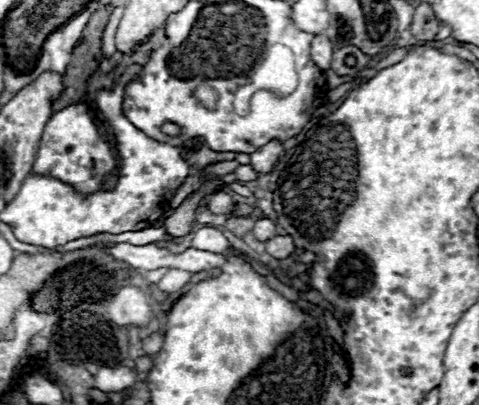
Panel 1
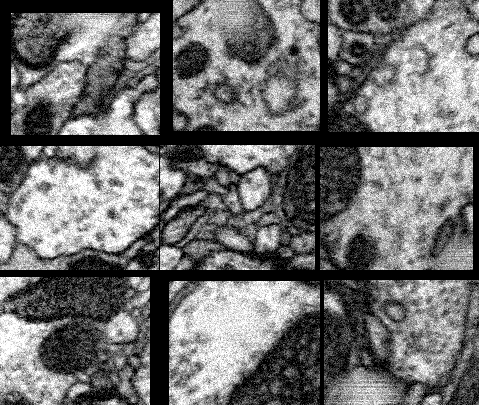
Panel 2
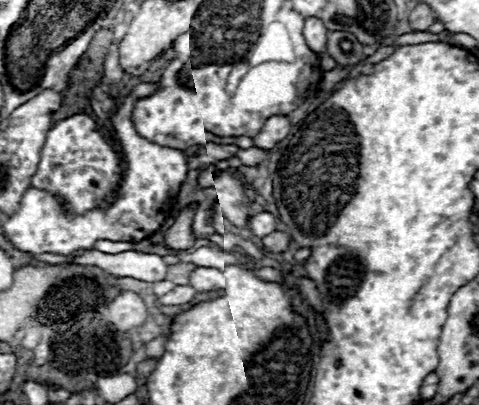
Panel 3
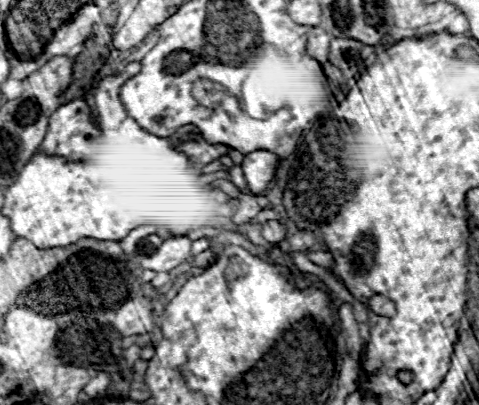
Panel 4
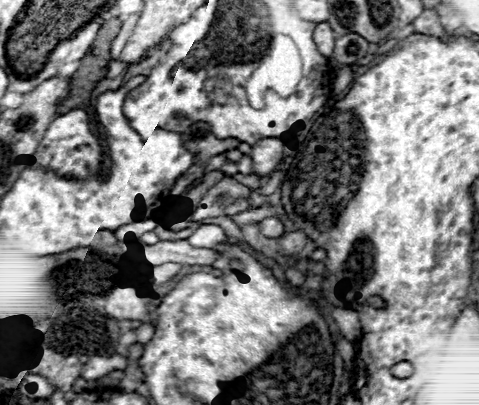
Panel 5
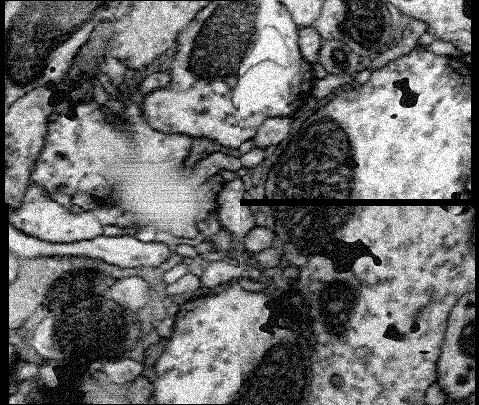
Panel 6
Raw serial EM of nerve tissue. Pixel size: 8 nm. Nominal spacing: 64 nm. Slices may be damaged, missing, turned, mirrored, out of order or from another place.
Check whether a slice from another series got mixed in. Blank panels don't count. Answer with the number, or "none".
none

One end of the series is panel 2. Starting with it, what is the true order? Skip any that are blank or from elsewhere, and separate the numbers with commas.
2, 4, 5, 1, 3, 6

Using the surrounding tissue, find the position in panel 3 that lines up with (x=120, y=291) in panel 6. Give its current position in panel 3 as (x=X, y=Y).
(x=114, y=304)

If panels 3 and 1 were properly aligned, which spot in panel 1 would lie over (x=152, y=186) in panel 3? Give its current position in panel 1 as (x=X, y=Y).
(x=152, y=180)

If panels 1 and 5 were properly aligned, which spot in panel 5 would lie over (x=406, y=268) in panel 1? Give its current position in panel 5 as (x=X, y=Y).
(x=401, y=262)

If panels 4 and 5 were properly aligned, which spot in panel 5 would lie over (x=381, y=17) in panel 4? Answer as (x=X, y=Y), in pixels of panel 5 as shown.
(x=385, y=11)

